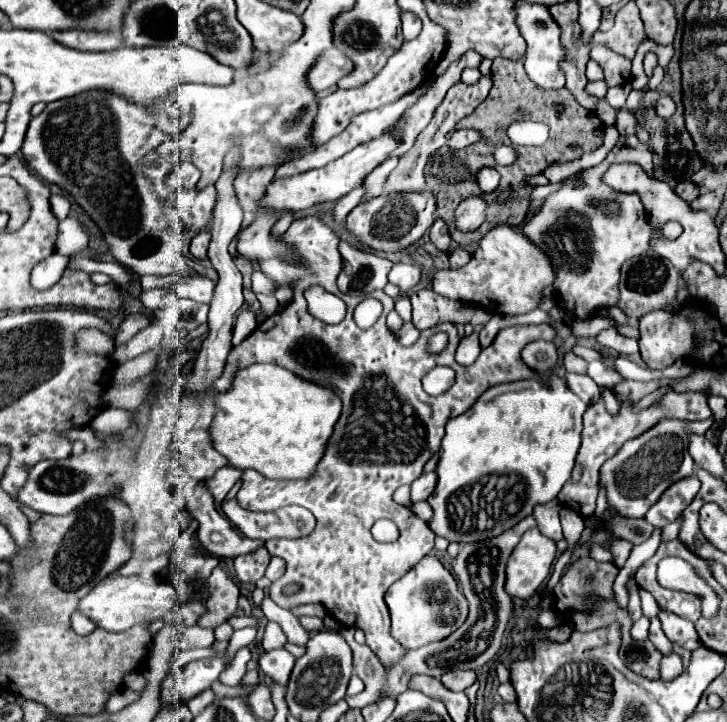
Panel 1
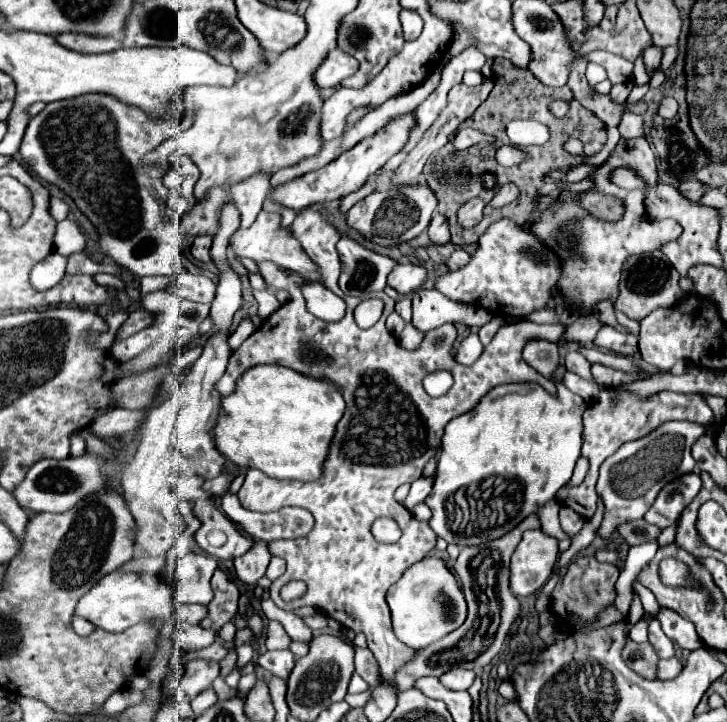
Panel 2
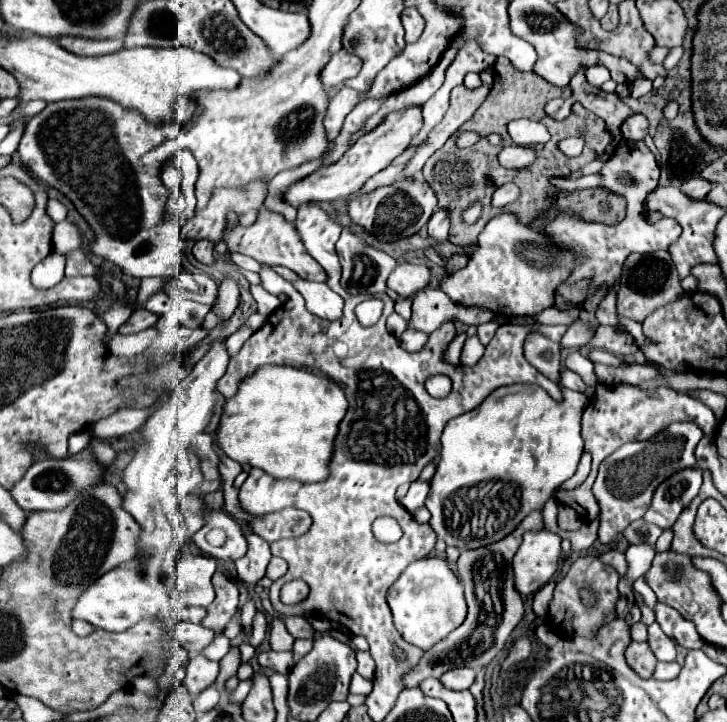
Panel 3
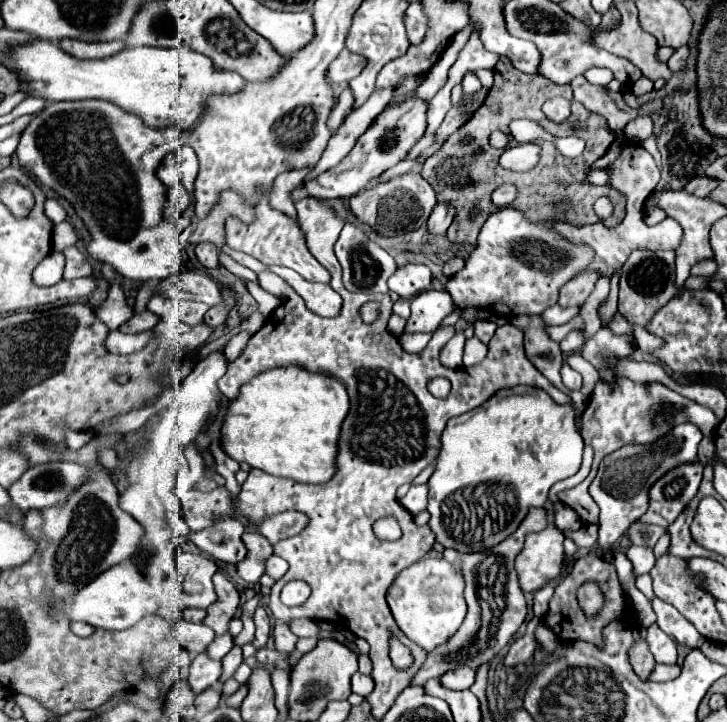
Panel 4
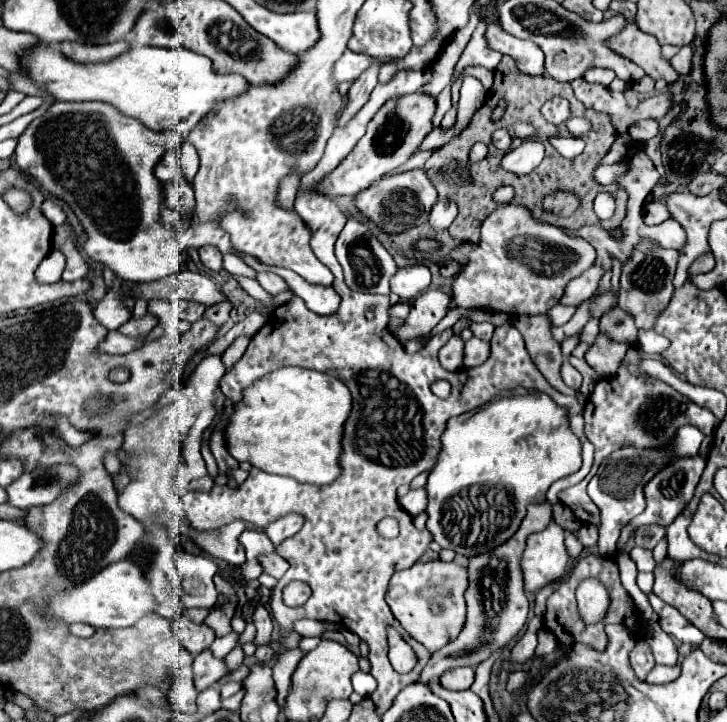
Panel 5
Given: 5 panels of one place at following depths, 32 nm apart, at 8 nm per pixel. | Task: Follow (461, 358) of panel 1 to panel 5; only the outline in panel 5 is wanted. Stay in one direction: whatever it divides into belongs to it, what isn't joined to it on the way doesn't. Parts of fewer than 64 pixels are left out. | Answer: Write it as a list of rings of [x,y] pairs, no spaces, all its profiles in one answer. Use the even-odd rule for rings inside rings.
[[[472,338],[466,342],[464,346],[464,366],[472,368],[472,366],[480,366],[490,354],[490,344],[482,342],[480,338]]]

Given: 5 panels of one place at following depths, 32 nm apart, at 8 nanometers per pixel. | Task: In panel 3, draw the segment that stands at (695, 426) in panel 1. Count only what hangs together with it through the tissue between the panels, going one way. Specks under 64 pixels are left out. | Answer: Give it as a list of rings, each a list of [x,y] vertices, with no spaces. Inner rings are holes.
[[[692,422],[668,424],[668,428],[652,436],[652,440],[628,442],[600,464],[600,472],[592,490],[602,512],[600,530],[598,530],[602,544],[610,544],[632,520],[638,520],[644,516],[644,512],[652,504],[652,496],[656,488],[664,480],[668,480],[672,472],[678,472],[680,468],[696,466],[694,448],[702,436],[704,432],[698,424],[692,424]]]

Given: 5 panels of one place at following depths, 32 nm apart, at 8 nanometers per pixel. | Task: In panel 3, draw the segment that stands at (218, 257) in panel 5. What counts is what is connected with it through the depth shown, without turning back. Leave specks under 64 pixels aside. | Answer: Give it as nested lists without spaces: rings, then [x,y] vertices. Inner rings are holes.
[[[202,238],[202,240],[196,240],[194,248],[192,248],[192,254],[196,256],[198,262],[202,264],[214,264],[214,242]]]

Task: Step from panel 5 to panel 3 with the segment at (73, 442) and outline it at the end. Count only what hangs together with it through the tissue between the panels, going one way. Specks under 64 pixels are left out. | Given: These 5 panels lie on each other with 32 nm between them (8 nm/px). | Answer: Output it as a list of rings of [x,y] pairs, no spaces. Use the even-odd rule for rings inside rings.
[[[76,432],[76,434],[70,434],[70,454],[80,454],[86,446],[88,446],[88,432]]]

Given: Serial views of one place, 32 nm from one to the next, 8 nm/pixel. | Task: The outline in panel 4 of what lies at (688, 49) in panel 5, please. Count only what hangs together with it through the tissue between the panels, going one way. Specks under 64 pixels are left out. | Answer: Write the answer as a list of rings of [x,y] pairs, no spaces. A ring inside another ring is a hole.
[[[682,46],[682,48],[674,50],[674,54],[670,56],[670,60],[666,62],[666,64],[668,64],[668,68],[670,68],[670,70],[680,70],[680,68],[682,68],[682,64],[684,64],[686,52],[688,52],[688,48],[686,48],[686,46]]]

